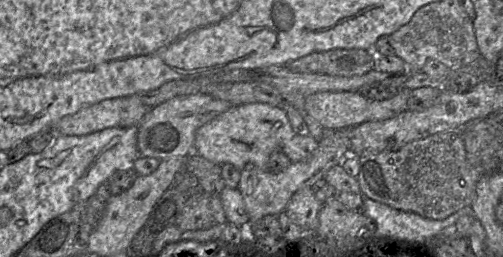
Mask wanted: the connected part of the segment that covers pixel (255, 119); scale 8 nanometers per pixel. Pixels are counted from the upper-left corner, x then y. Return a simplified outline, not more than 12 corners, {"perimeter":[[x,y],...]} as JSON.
{"perimeter":[[232,105],[200,127],[195,154],[266,170],[296,135],[281,106]]}

